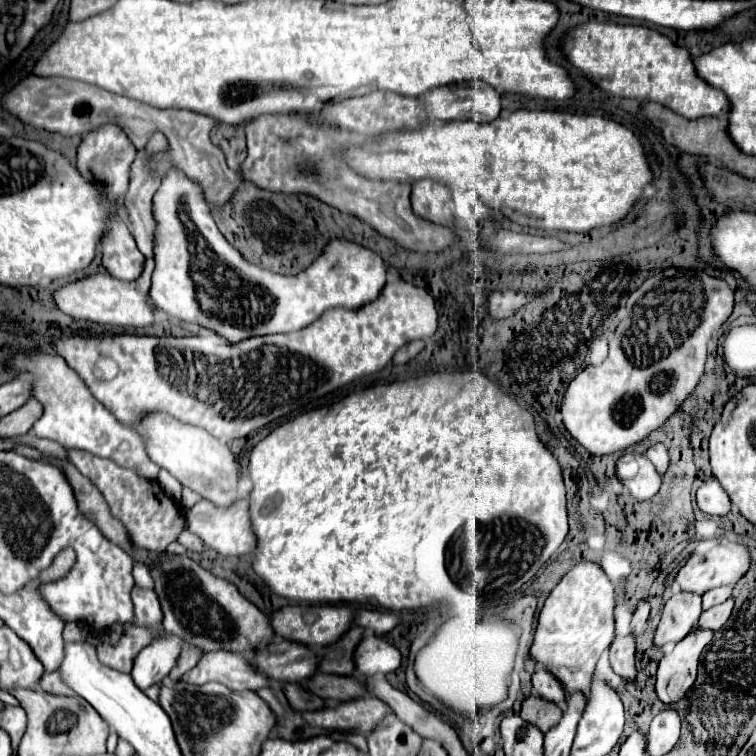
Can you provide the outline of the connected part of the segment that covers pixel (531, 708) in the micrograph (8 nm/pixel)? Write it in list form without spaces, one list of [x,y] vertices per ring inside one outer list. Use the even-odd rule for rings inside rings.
[[[531,693],[521,707],[521,717],[529,723],[535,723],[543,733],[547,733],[553,725],[557,725],[557,721],[561,719],[561,707],[553,705],[551,701],[545,701],[541,697],[537,697],[535,693]]]

